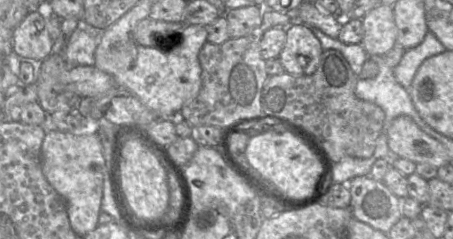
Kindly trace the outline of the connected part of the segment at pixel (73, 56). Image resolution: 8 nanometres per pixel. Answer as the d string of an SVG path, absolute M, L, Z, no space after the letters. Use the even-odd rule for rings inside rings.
M79 20L79 27L67 39L64 48L65 61L69 66L94 65L98 41L98 37L87 31Z

